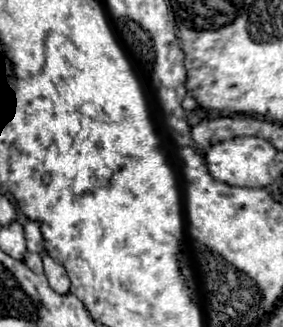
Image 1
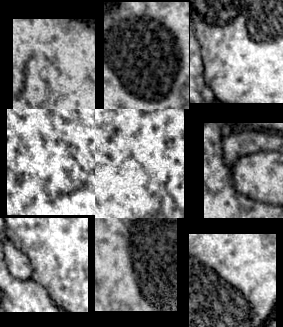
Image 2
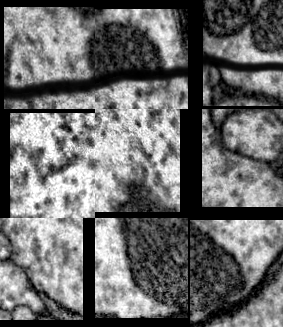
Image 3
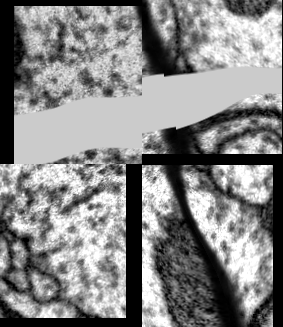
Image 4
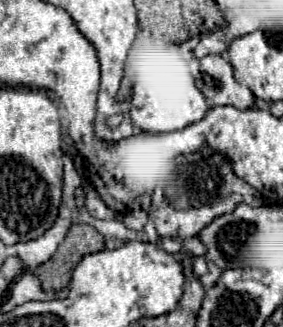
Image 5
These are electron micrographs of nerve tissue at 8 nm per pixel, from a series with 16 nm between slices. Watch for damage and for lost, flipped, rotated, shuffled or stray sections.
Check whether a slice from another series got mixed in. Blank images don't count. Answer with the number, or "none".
5

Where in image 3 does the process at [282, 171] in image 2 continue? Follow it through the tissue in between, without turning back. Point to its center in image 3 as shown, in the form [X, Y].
[255, 134]

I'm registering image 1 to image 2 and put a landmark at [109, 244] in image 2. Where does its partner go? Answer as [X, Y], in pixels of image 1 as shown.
[151, 255]

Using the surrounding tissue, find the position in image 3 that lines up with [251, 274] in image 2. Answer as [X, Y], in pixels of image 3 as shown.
[245, 239]

